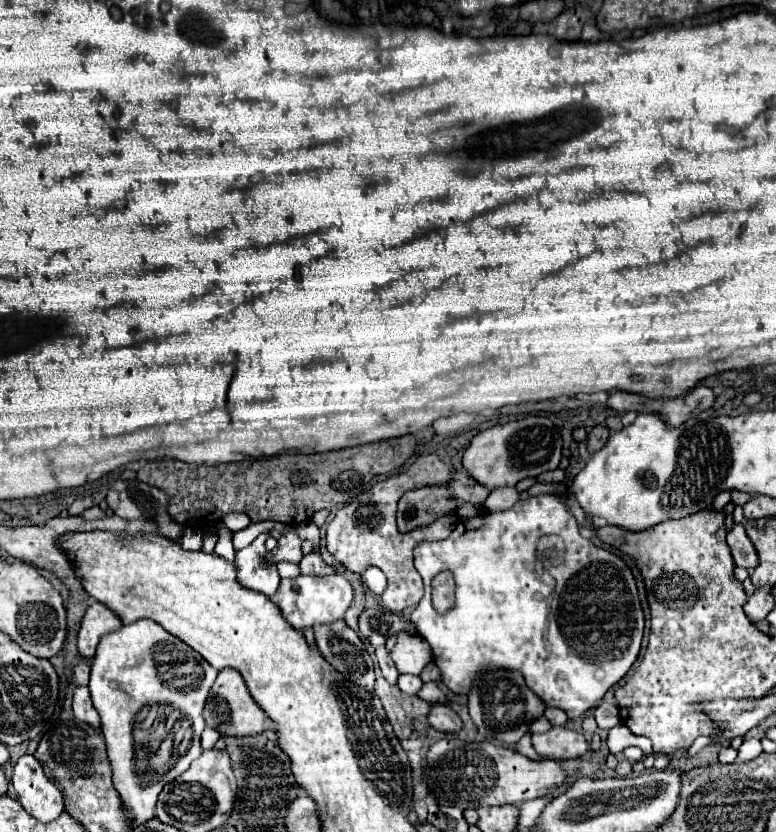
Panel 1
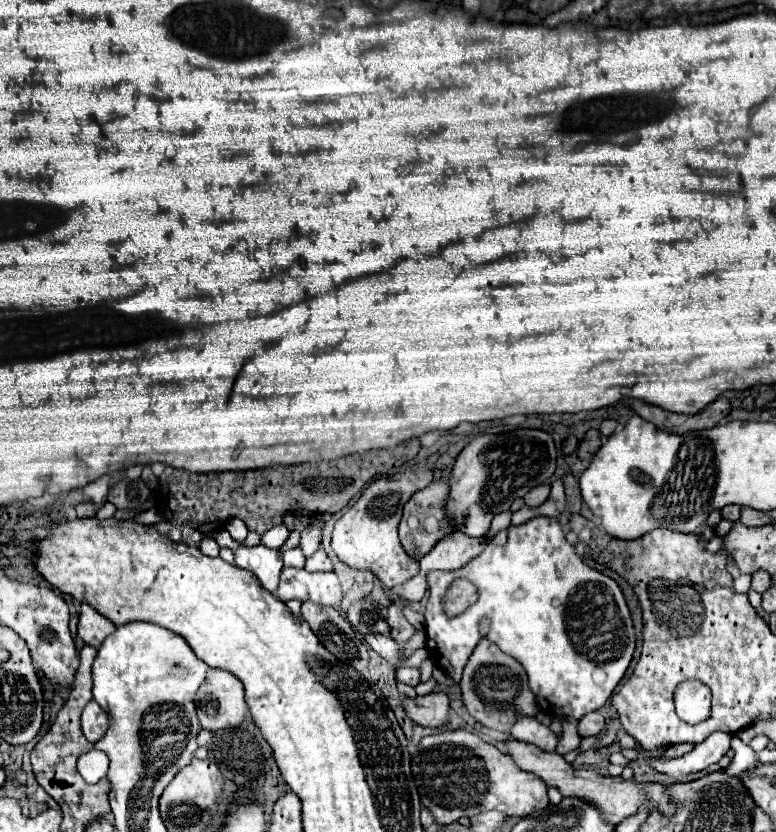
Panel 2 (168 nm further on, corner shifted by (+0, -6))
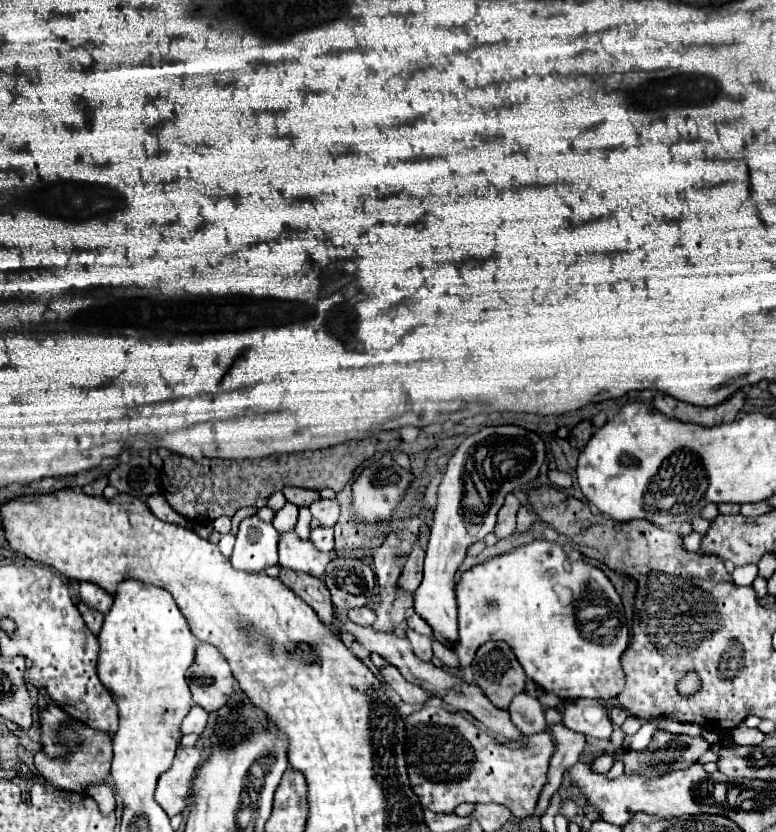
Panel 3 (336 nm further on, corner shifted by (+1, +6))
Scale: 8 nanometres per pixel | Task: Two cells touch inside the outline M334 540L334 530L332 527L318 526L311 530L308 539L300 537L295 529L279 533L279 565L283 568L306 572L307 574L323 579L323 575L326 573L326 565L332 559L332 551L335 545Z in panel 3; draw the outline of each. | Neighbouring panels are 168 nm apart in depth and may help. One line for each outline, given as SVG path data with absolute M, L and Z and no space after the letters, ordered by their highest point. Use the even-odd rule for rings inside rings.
M318 526L311 530L310 539L314 543L314 546L321 549L322 552L332 554L335 537L332 527Z
M295 529L279 533L278 552L281 567L306 572L321 579L332 559L332 554L322 552L314 546L310 537L303 539Z

